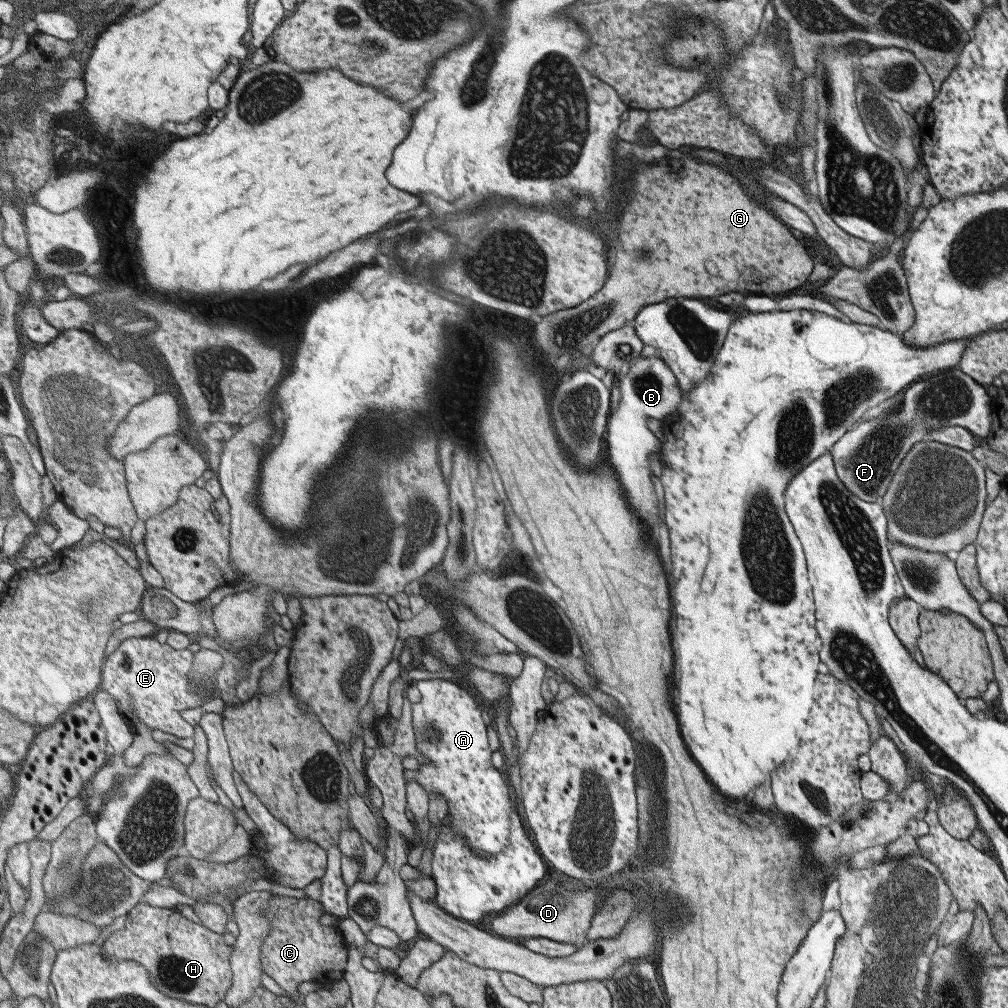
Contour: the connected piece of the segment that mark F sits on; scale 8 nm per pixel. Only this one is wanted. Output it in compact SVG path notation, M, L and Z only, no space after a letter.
M952 366L920 376L905 390L904 399L898 408L902 410L889 410L890 414L850 430L829 450L839 479L862 501L882 501L894 472L912 446L930 439L929 430L960 426L985 438L993 425L992 397L983 385L962 372L960 366L959 369Z

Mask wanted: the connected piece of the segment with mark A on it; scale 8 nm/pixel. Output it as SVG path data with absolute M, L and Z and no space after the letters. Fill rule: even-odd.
M428 679L416 682L422 696L420 702L411 703L413 710L412 729L416 749L428 758L428 764L420 764L419 770L404 769L405 782L418 782L427 793L441 794L448 804L448 818L439 827L438 839L432 857L432 876L437 886L436 904L448 914L467 922L480 920L488 912L500 912L512 904L518 904L526 890L532 890L546 874L546 866L528 838L518 813L512 814L510 790L504 776L492 766L492 750L486 734L486 724L480 716L480 708L474 698L447 679ZM425 731L439 731L439 738L430 739Z

